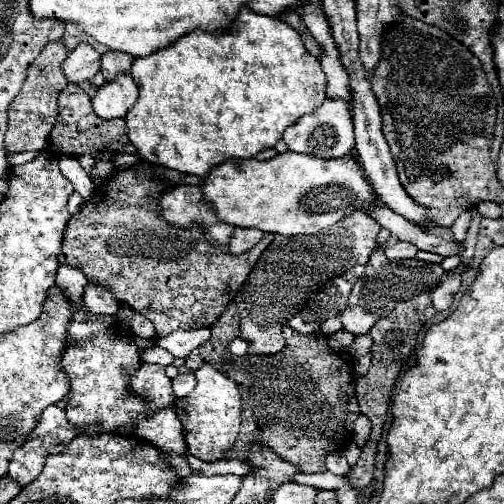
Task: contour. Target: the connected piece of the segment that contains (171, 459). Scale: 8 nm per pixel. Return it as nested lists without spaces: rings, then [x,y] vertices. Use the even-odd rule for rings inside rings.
[[[168,454],[168,456],[166,456],[166,462],[170,464],[170,468],[172,468],[178,476],[188,476],[188,474],[192,472],[184,456],[174,456],[174,454]]]

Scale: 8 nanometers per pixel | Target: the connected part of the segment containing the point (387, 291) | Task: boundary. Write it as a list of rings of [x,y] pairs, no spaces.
[[[381,229],[378,235],[378,246],[374,248],[374,252],[370,256],[362,278],[358,278],[358,282],[354,284],[348,304],[342,312],[342,324],[354,336],[368,334],[370,328],[380,318],[384,318],[390,310],[394,310],[394,306],[398,302],[410,300],[412,296],[416,296],[420,292],[432,292],[434,286],[438,286],[438,282],[442,282],[442,268],[438,264],[426,264],[420,260],[388,260],[382,250],[382,243],[389,238],[390,232]]]

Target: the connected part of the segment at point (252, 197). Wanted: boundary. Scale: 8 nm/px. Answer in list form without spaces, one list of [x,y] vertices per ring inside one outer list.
[[[286,150],[272,160],[242,160],[216,166],[202,186],[208,200],[224,222],[240,228],[258,228],[262,232],[296,236],[316,234],[354,210],[368,212],[378,200],[364,170],[352,154],[342,158],[314,158]]]

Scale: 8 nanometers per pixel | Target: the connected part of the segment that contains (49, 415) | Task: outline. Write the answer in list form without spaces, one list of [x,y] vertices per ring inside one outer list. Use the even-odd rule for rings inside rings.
[[[50,406],[42,412],[34,436],[12,454],[8,474],[22,488],[38,478],[50,454],[66,450],[74,438],[74,426],[68,422],[60,406]]]

